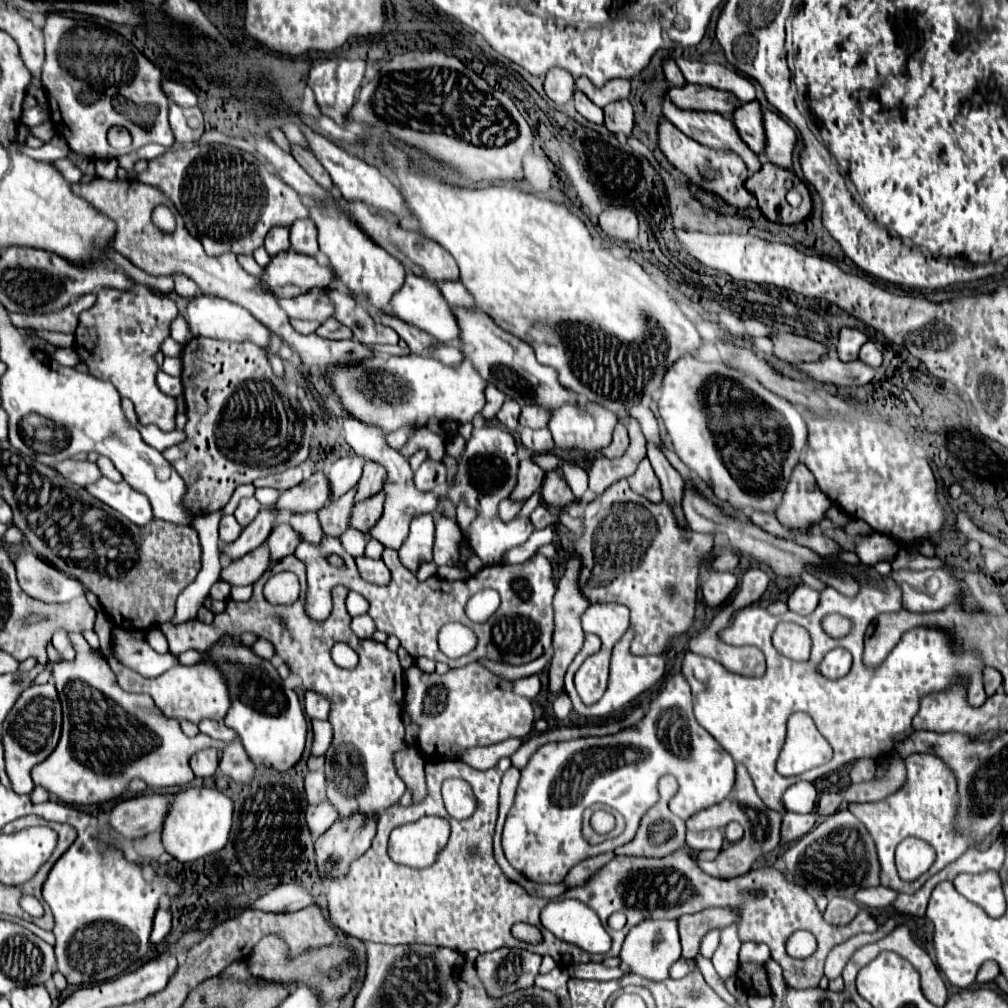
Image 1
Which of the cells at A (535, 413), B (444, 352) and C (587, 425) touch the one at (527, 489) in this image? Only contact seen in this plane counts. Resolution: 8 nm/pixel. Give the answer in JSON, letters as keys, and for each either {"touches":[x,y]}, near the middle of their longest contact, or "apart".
{"A":"apart","B":"apart","C":"apart"}

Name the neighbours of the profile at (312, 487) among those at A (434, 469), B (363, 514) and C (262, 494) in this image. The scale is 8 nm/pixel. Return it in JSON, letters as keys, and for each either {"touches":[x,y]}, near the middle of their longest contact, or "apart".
{"A":"apart","B":"apart","C":{"touches":[275,499]}}

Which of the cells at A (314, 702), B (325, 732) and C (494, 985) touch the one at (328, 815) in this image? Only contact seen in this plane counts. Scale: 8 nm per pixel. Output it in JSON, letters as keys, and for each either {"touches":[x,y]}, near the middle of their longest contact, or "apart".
{"A":"apart","B":"apart","C":"apart"}

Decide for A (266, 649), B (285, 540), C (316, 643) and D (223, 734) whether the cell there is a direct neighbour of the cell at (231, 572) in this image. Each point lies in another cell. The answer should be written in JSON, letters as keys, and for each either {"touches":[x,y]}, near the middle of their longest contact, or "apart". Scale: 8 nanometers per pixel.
{"A":"apart","B":{"touches":[268,553]},"C":{"touches":[262,574]},"D":"apart"}

